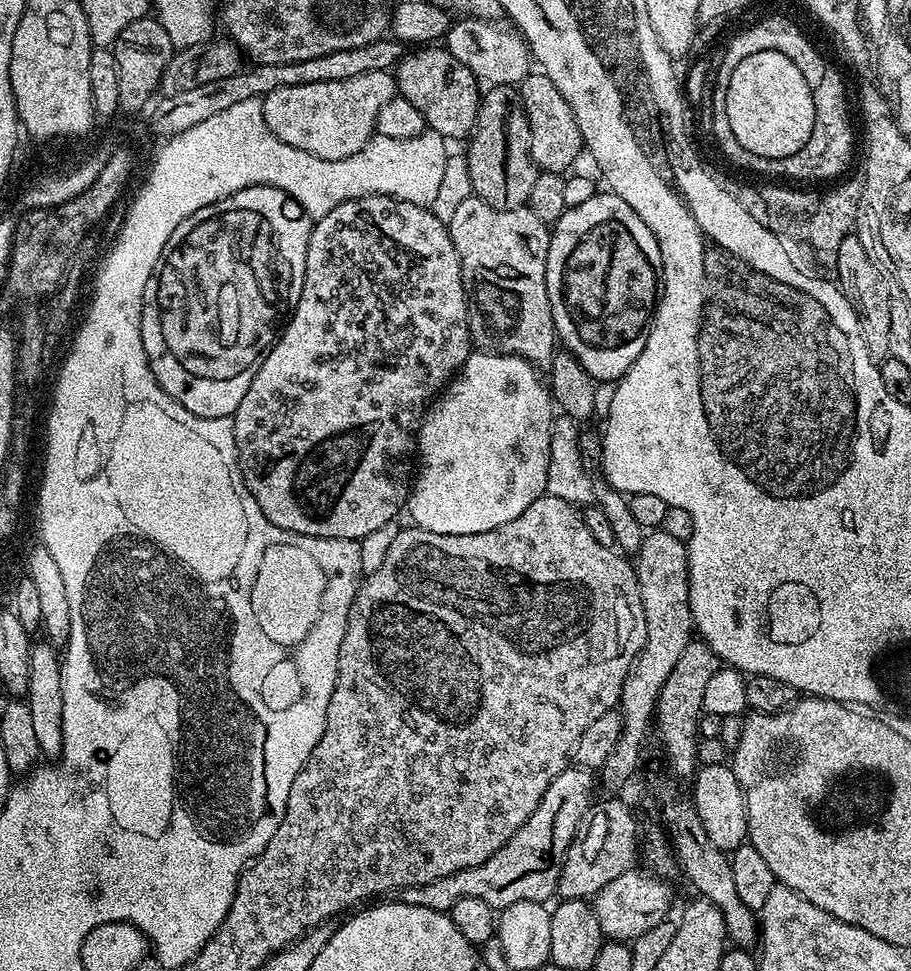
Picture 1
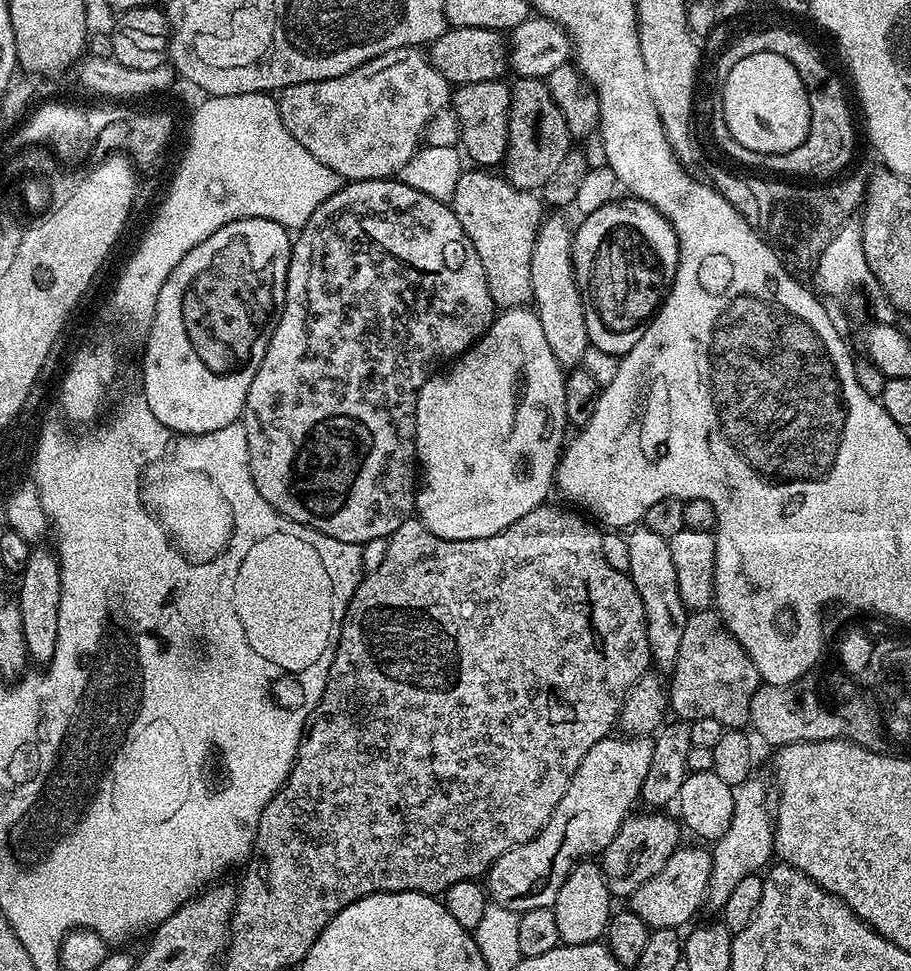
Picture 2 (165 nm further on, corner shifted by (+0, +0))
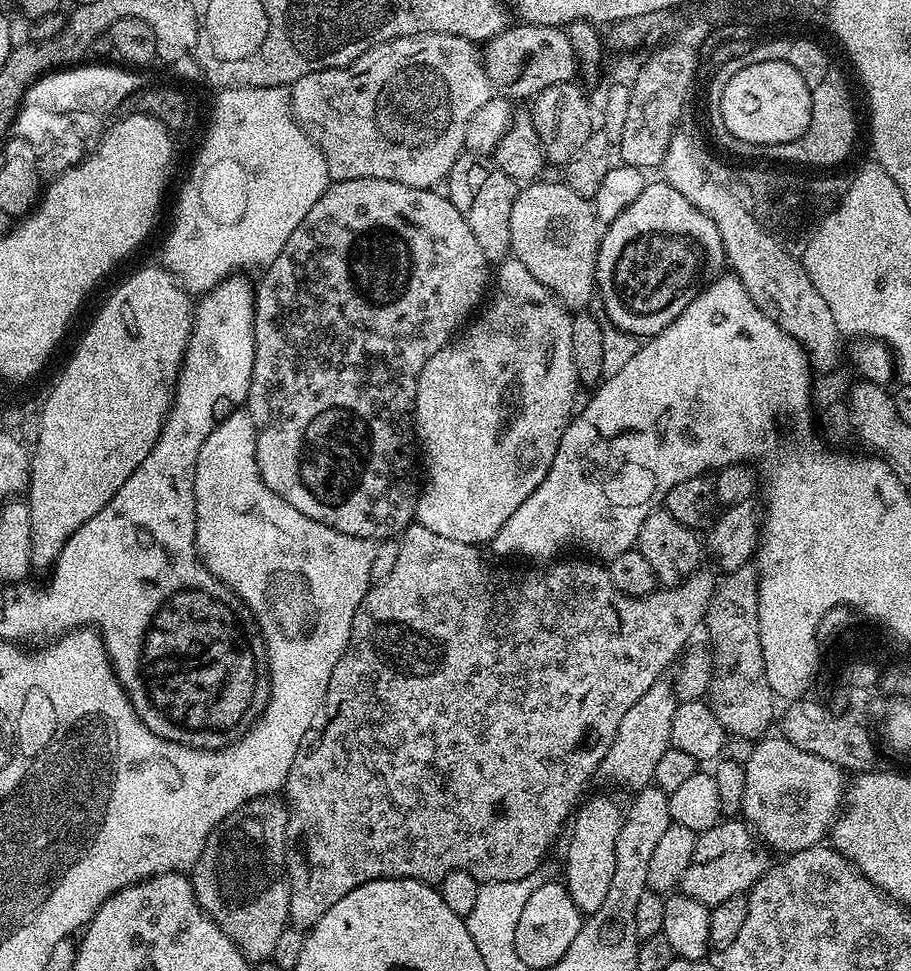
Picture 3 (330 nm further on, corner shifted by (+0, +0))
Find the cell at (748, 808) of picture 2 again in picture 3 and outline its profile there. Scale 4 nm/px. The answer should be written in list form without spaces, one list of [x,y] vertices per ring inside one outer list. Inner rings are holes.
[[[768,734],[757,739],[752,746],[755,747],[753,750],[751,748],[747,758],[743,761],[746,770],[743,819],[751,825],[755,835],[773,853],[776,851],[791,854],[807,848],[815,848],[823,841],[820,840],[823,836],[825,839],[831,833],[832,825],[836,823],[836,817],[842,811],[842,805],[846,800],[845,769],[826,758],[820,758],[818,754],[806,754],[806,750],[798,750],[798,746],[794,746],[794,742],[787,740],[783,734],[772,735]]]

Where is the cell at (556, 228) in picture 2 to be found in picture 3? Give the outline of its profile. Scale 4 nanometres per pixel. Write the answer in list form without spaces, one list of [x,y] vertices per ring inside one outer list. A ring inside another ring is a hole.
[[[541,178],[527,186],[521,187],[517,191],[514,198],[514,210],[510,210],[510,252],[515,259],[522,262],[522,266],[526,266],[526,270],[530,270],[530,274],[534,274],[534,278],[538,278],[538,282],[542,282],[542,286],[546,286],[556,295],[556,299],[564,305],[565,308],[573,313],[583,312],[589,306],[588,303],[594,300],[597,295],[596,291],[596,259],[598,258],[598,250],[600,249],[600,237],[602,235],[602,225],[598,217],[596,217],[596,209],[593,201],[589,197],[582,194],[574,194],[574,190],[570,190],[570,186],[563,182],[555,184],[552,180]]]

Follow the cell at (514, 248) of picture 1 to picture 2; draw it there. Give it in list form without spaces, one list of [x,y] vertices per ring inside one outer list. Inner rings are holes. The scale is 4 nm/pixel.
[[[472,170],[476,172],[461,171],[456,178],[454,186],[454,194],[450,201],[452,213],[458,218],[458,222],[462,222],[462,230],[466,230],[466,238],[470,238],[470,242],[474,242],[474,250],[478,250],[478,258],[482,258],[482,270],[486,270],[486,286],[490,290],[490,298],[496,303],[497,309],[507,310],[509,308],[519,308],[527,305],[532,299],[532,283],[530,282],[530,254],[532,253],[532,243],[536,241],[536,235],[540,229],[540,221],[545,215],[546,208],[542,203],[541,197],[536,192],[527,192],[521,188],[516,188],[503,175],[497,174],[492,170]]]

